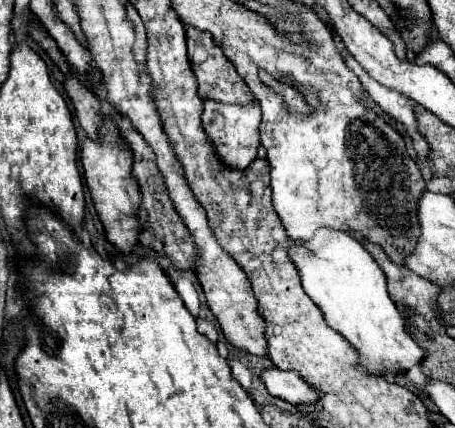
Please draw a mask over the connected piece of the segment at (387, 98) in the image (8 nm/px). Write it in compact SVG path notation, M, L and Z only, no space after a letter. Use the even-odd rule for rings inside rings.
M333 35L333 39L335 39L335 45L339 47L339 51L343 53L343 59L345 59L347 67L355 71L355 75L359 77L361 85L367 89L367 93L371 95L371 99L373 99L389 117L393 117L393 119L397 119L399 123L405 125L405 131L411 135L411 139L413 139L413 143L415 143L415 151L417 151L417 155L419 155L419 161L423 161L423 159L427 157L429 147L427 147L427 141L423 141L421 135L419 135L419 131L417 131L417 119L415 119L415 113L413 113L415 103L413 103L411 99L407 99L405 95L401 95L401 93L397 93L397 91L391 91L391 89L379 85L375 79L371 79L371 77L363 71L363 67L345 51L341 39L339 39L337 35Z

